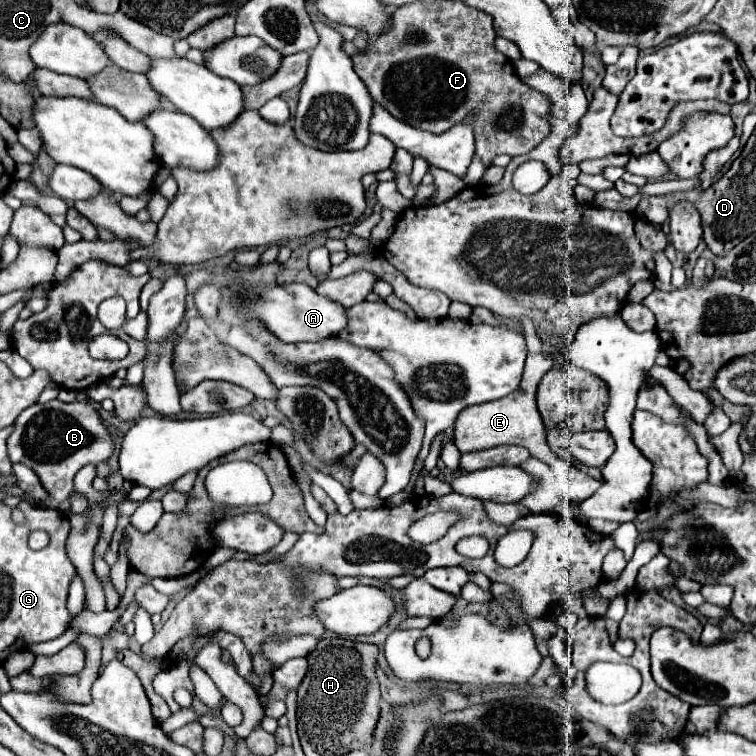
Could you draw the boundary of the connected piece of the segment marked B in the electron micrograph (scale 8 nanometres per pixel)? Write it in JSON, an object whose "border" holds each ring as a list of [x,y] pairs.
{"border":[[[56,398],[46,404],[34,404],[18,416],[14,432],[8,438],[8,456],[12,464],[26,464],[40,476],[50,494],[50,500],[46,500],[48,508],[58,508],[58,504],[74,492],[74,476],[82,466],[98,466],[106,462],[112,452],[114,438],[90,402],[66,404]]]}

